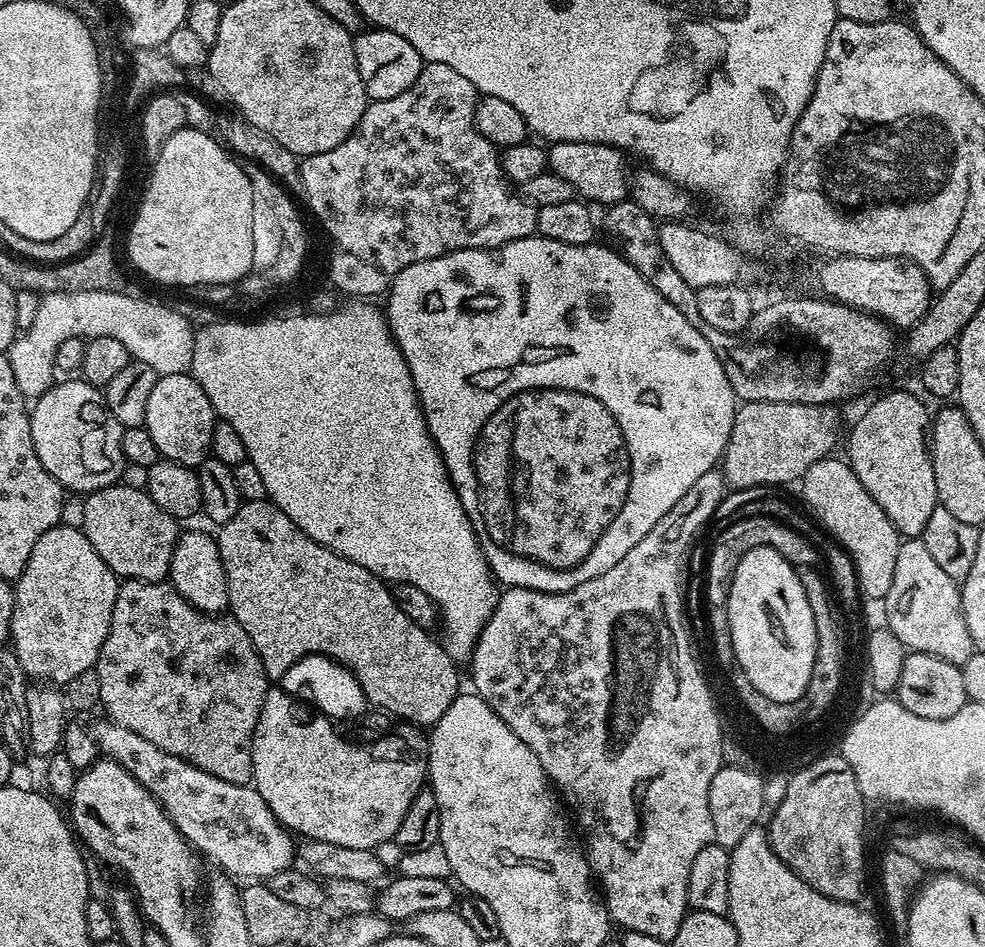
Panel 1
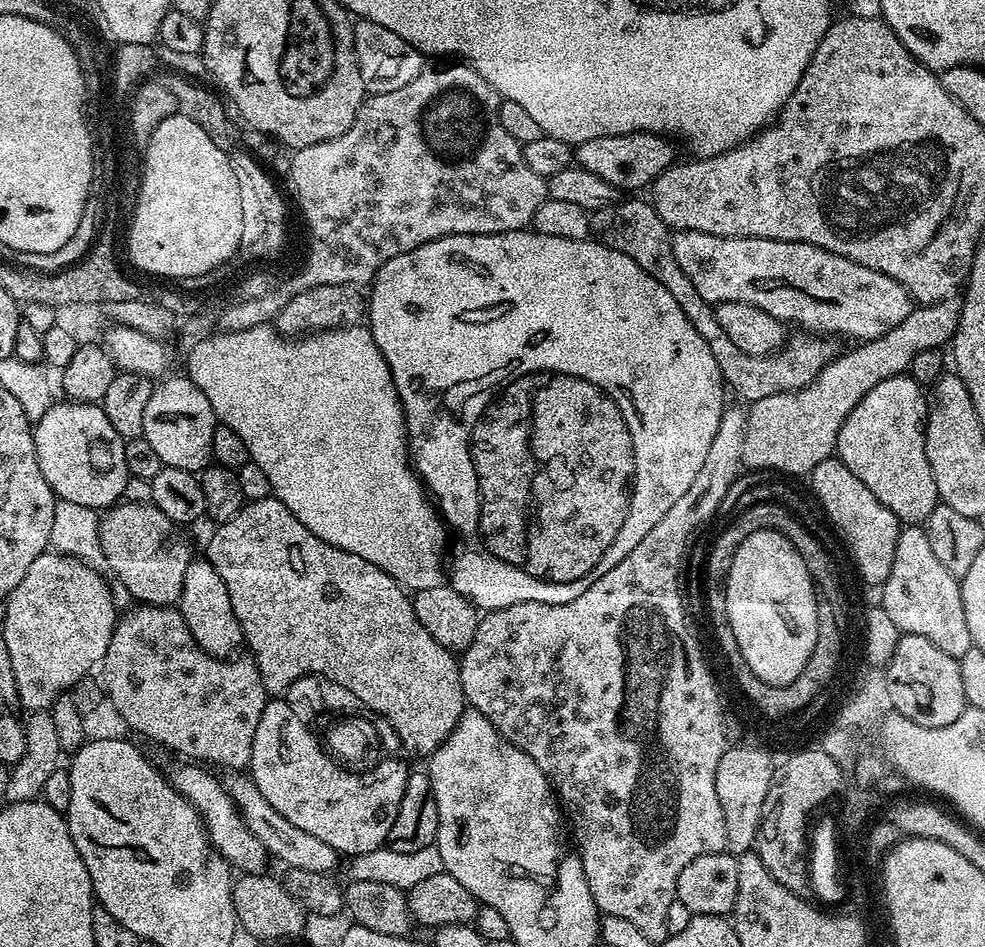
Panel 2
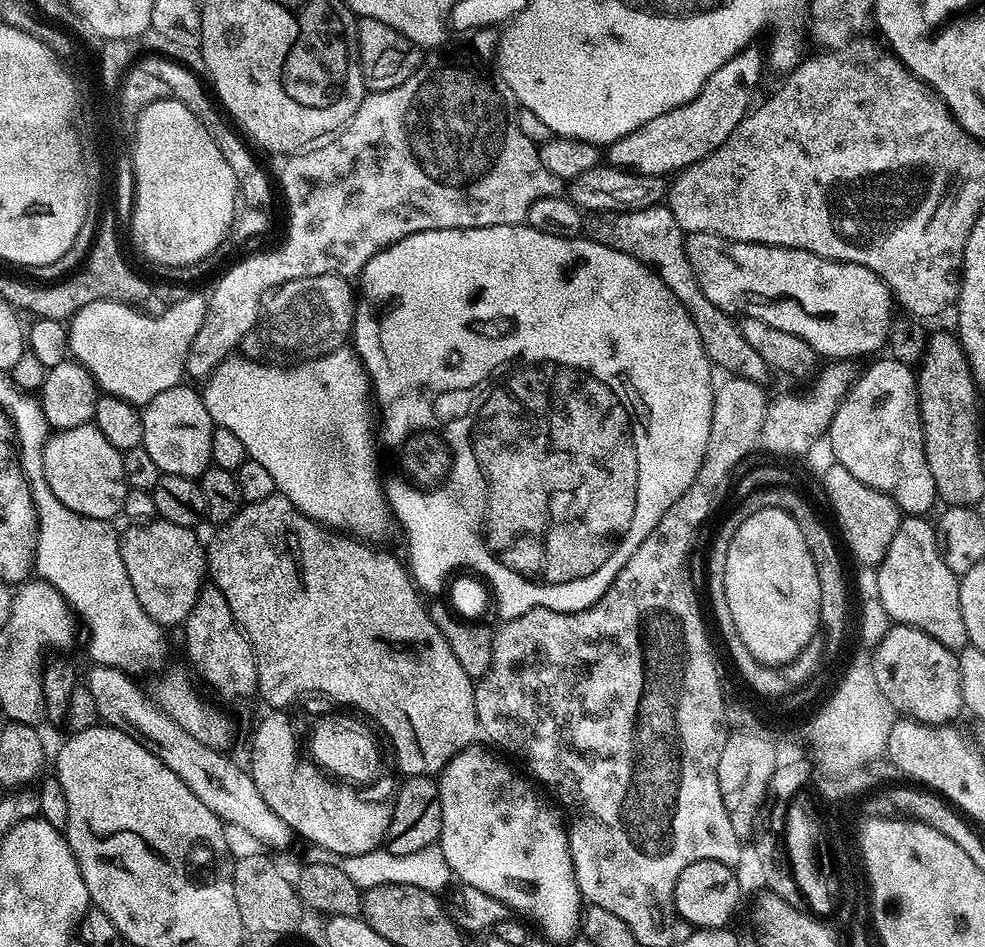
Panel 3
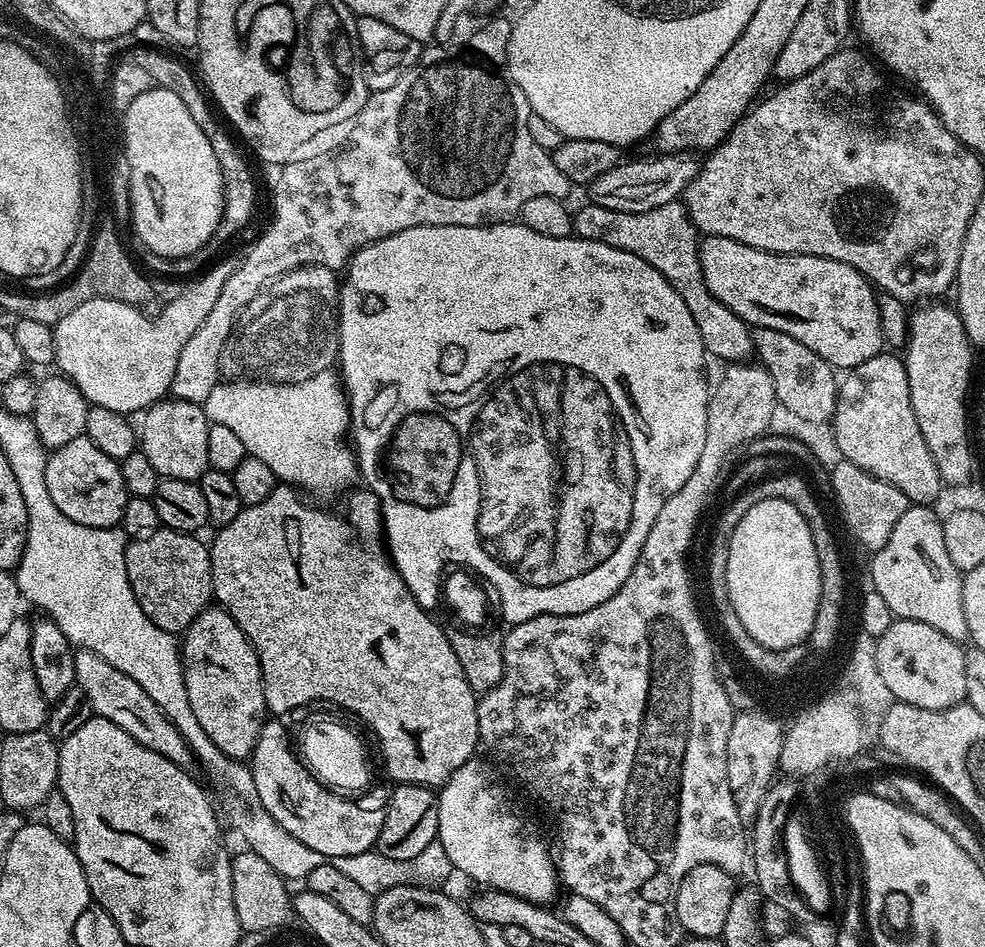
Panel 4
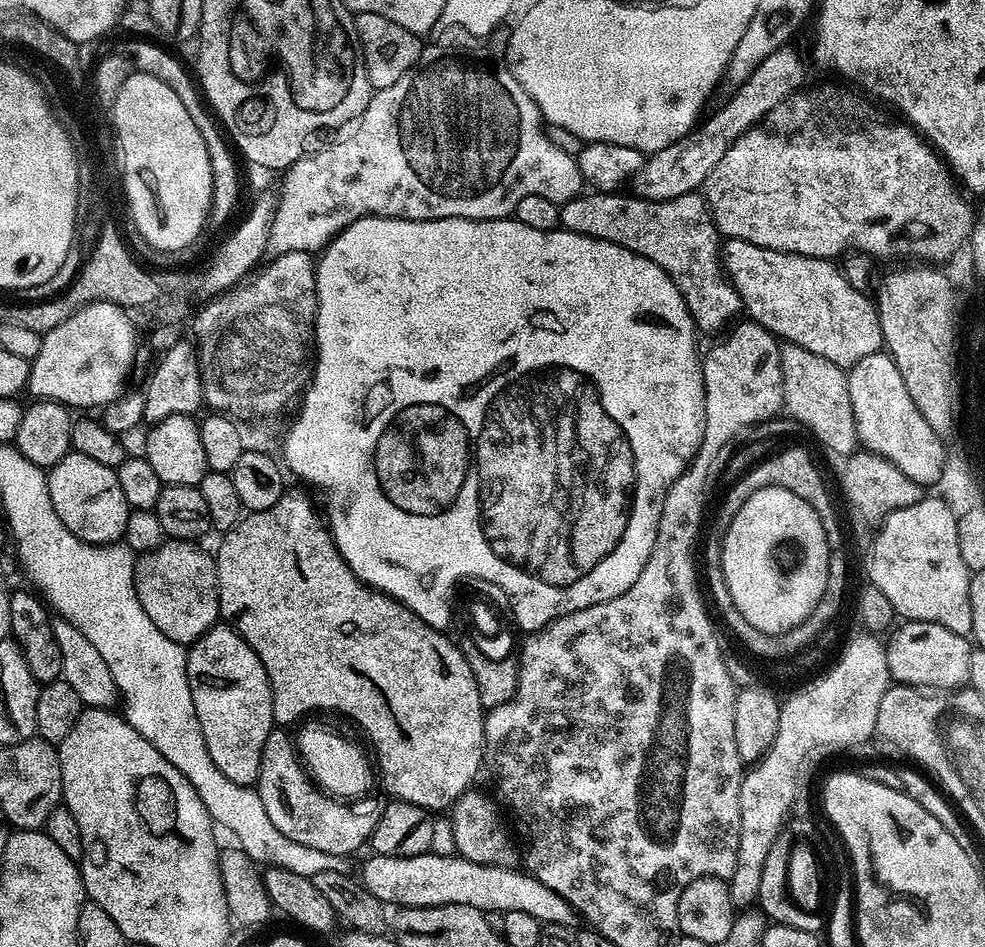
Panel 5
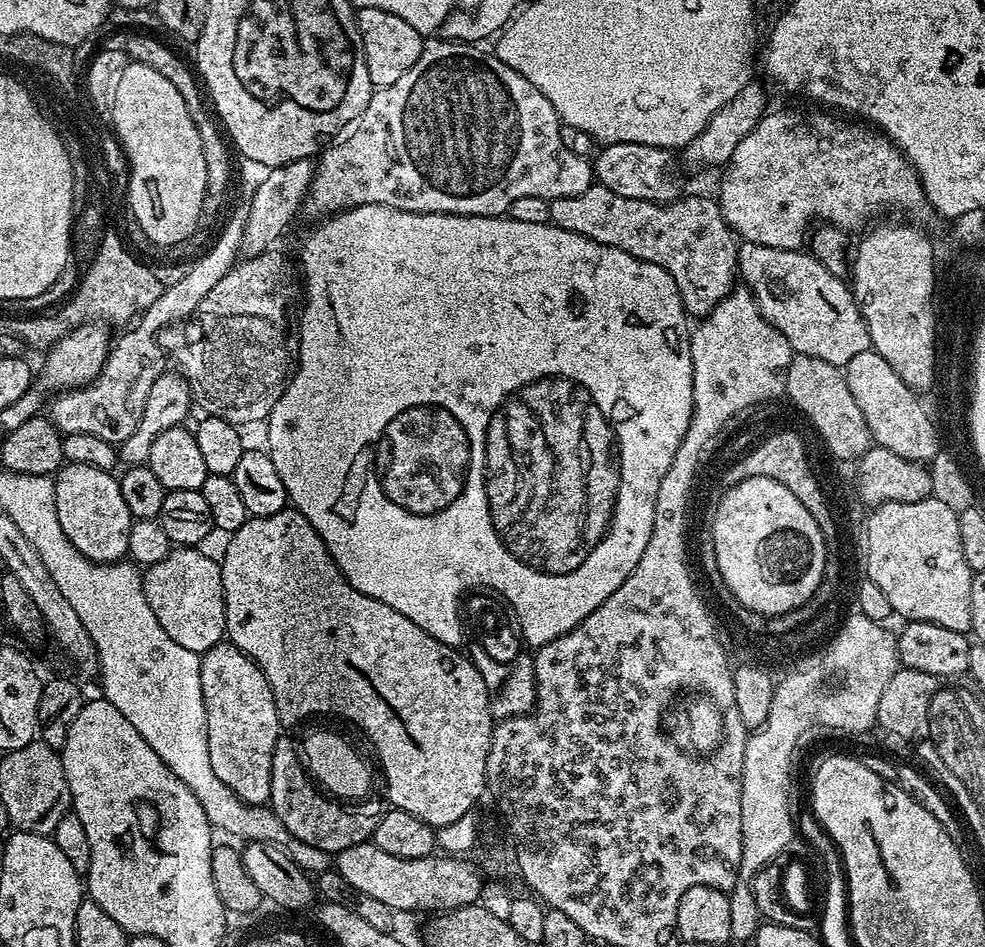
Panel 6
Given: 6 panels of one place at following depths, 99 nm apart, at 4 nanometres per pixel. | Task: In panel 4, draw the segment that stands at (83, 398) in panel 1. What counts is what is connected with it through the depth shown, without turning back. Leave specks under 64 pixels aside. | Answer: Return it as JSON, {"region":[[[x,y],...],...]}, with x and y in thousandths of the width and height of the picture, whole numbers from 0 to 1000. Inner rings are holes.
{"region":[[[87,459],[75,463],[75,467],[67,467],[67,471],[56,474],[47,488],[47,517],[51,517],[51,526],[55,526],[55,534],[67,543],[75,551],[83,555],[96,558],[116,558],[123,552],[125,540],[131,528],[128,509],[124,509],[124,496],[120,487],[106,479],[89,464]]]}

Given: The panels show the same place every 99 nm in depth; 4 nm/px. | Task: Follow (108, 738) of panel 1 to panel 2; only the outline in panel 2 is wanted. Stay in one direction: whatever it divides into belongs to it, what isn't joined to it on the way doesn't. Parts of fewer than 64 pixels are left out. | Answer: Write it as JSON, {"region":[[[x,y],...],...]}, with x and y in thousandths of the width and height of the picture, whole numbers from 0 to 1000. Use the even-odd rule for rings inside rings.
{"region":[[[183,805],[175,811],[175,815],[170,816],[173,827],[185,843],[197,851],[197,855],[203,862],[203,867],[207,869],[207,878],[211,880],[213,889],[225,902],[225,906],[231,909],[237,918],[248,923],[264,923],[274,911],[274,905],[266,889],[262,887],[250,872],[250,868],[244,862],[244,856],[240,854],[240,848],[231,842],[231,833],[227,831],[222,823],[218,824],[208,810],[197,805]]]}

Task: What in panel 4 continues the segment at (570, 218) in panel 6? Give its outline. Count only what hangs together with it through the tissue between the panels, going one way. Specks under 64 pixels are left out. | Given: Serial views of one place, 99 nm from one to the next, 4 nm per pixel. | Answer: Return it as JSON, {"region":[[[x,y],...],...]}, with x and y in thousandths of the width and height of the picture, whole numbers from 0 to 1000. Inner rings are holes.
{"region":[[[681,211],[676,218],[668,218],[664,222],[655,224],[619,222],[615,218],[594,213],[589,221],[581,224],[581,244],[588,252],[611,256],[615,260],[623,260],[627,264],[648,268],[648,272],[660,277],[660,281],[664,281],[664,285],[668,285],[668,289],[672,289],[672,294],[676,294],[680,298],[680,302],[684,302],[684,306],[688,306],[688,310],[692,310],[692,319],[696,319],[696,327],[701,327],[701,333],[705,335],[707,343],[713,342],[719,348],[735,346],[735,355],[713,355],[713,361],[721,363],[721,365],[715,365],[716,373],[720,377],[728,376],[729,379],[735,380],[734,382],[755,382],[764,375],[763,351],[760,343],[754,341],[749,336],[749,332],[745,332],[740,325],[733,323],[733,319],[729,319],[725,315],[725,310],[721,310],[721,306],[713,294],[713,277],[711,276],[713,249],[703,238],[703,232],[698,229],[698,224],[690,211]]]}

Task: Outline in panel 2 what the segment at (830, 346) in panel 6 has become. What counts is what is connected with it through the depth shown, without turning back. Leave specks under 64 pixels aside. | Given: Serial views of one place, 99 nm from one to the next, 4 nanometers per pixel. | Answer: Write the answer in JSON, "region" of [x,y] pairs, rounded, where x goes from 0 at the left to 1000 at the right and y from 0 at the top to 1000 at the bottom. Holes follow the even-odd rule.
{"region":[[[696,243],[683,248],[682,263],[684,272],[688,272],[688,281],[692,281],[692,289],[705,298],[709,310],[713,310],[718,321],[726,323],[737,319],[757,319],[795,338],[797,343],[809,342],[812,348],[820,353],[836,353],[842,357],[862,355],[865,361],[886,359],[899,353],[899,348],[908,348],[908,344],[912,344],[912,340],[916,340],[916,336],[920,336],[928,324],[925,310],[908,294],[818,256],[726,249],[713,247],[709,243]]]}

